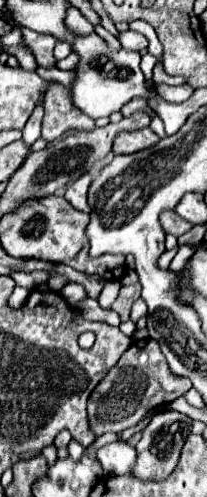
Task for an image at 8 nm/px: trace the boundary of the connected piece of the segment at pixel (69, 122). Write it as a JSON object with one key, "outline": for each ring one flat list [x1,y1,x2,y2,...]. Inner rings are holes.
{"outline":[[50,82,50,88,44,96,44,120,42,120,42,138,50,144,66,130,94,130,96,124,84,112,74,108,70,100,70,88,60,82]]}

